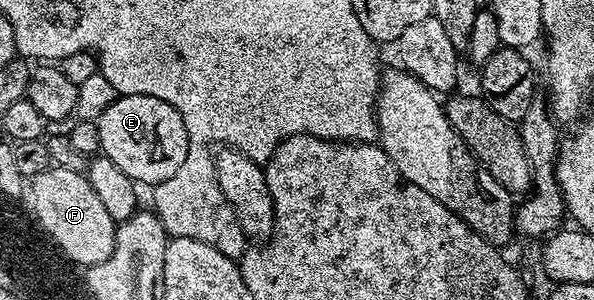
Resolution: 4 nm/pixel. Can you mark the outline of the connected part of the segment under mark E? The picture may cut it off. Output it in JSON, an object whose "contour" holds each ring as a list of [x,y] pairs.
{"contour":[[[125,94],[113,97],[113,102],[101,112],[100,118],[95,119],[100,141],[99,153],[103,157],[114,160],[126,176],[130,176],[137,184],[149,182],[155,184],[162,180],[170,180],[178,168],[182,168],[182,160],[188,155],[188,133],[186,124],[182,124],[182,116],[166,100],[158,100],[154,96],[142,96],[141,94]]]}

